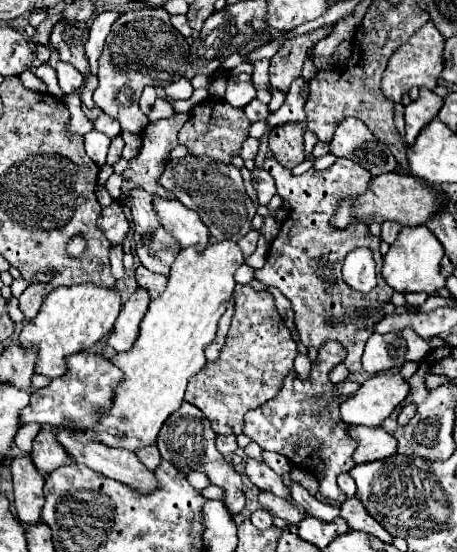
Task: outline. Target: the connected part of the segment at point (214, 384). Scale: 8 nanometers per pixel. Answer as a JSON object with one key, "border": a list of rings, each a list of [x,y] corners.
{"border":[[[236,284],[234,316],[222,354],[216,362],[208,362],[200,374],[190,378],[186,400],[204,412],[216,434],[242,434],[246,412],[262,406],[280,392],[284,378],[294,372],[296,356],[296,342],[276,310],[274,296]]]}

